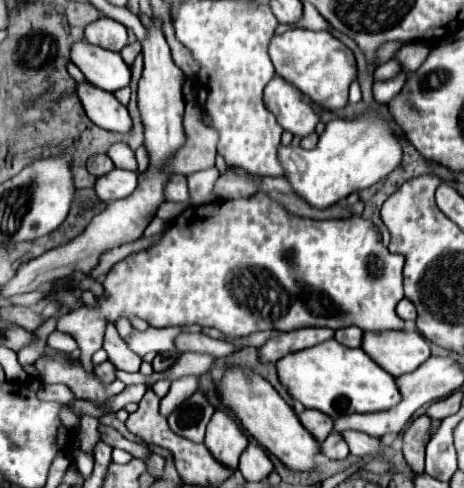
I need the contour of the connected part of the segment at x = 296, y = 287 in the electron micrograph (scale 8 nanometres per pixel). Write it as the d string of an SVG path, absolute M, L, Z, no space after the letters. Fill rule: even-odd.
M256 193L244 199L214 201L184 209L154 245L130 253L110 269L102 283L104 297L96 299L96 307L82 305L78 311L60 317L58 331L66 331L78 341L80 362L88 373L92 373L92 355L102 347L106 325L116 323L122 317L144 319L156 329L198 323L200 327L216 327L230 337L246 337L268 329L294 331L300 327L330 327L334 331L350 325L360 327L362 331L404 329L404 321L396 315L396 303L404 297L402 267L404 259L392 255L382 245L380 233L372 221L362 217L314 221L290 215L280 203L274 203L274 199ZM264 289L266 307L260 309L258 299L264 295Z

